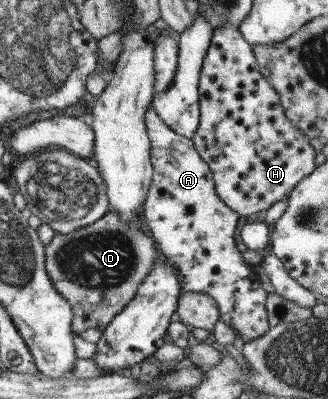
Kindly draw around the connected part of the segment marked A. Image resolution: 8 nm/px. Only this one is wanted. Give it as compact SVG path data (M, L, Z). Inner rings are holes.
M150 105L145 109L144 125L151 146L149 160L153 174L140 216L159 256L166 258L177 269L181 294L190 292L208 296L217 307L219 320L232 331L238 332L243 342L260 337L270 328L265 314L267 294L261 288L256 272L242 261L236 250L236 212L227 208L216 195L212 174L196 153L190 139L177 136L162 123Z

